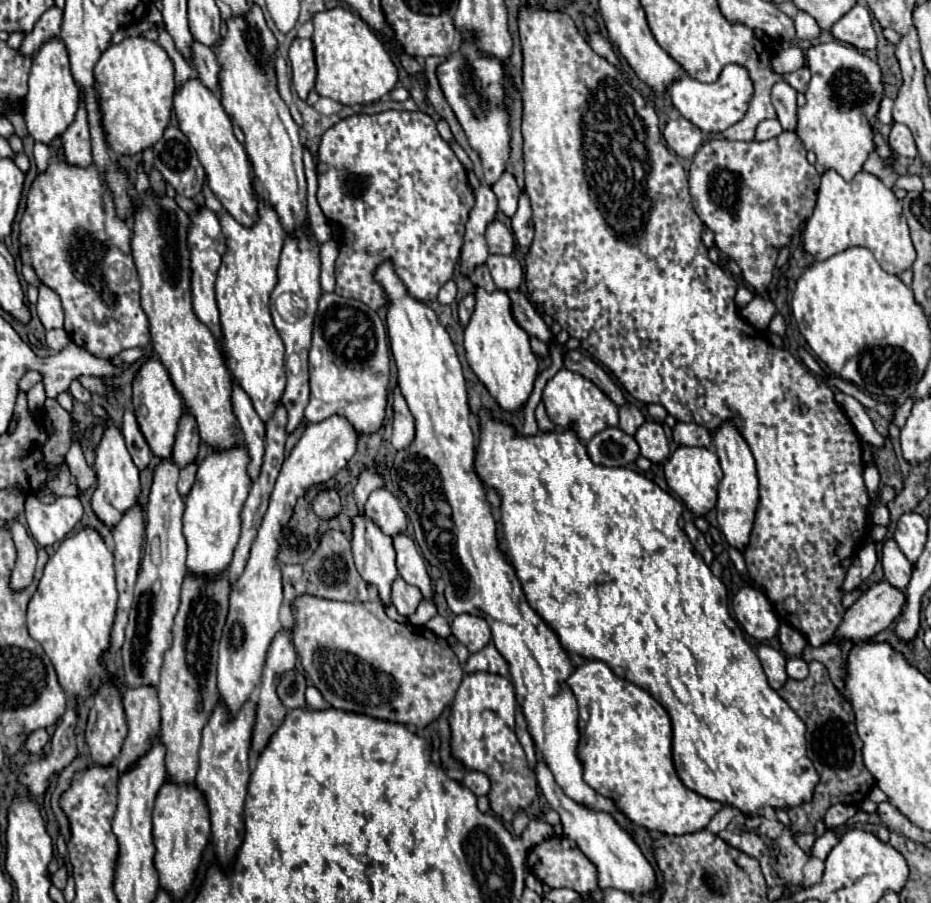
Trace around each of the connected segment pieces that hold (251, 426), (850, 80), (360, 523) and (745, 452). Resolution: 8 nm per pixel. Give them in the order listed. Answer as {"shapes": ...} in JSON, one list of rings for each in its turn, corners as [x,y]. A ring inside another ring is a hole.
{"shapes":[[[[233,383],[233,409],[239,421],[239,427],[243,431],[243,441],[245,449],[249,449],[249,477],[255,481],[259,477],[261,465],[263,465],[263,455],[265,455],[265,425],[255,413],[251,399],[247,393]]],[[[819,43],[811,47],[807,53],[807,67],[811,71],[809,89],[805,93],[807,103],[799,107],[799,123],[797,123],[797,135],[801,137],[807,151],[813,151],[817,155],[815,169],[819,173],[825,173],[829,169],[837,171],[845,181],[851,181],[861,169],[867,159],[867,155],[873,151],[873,123],[879,109],[879,101],[883,97],[883,85],[881,85],[881,69],[875,61],[871,61],[867,55],[859,53],[855,47],[845,43]]],[[[369,517],[353,519],[353,557],[359,575],[377,587],[381,607],[391,605],[391,585],[397,579],[395,549],[391,537],[385,535]]],[[[723,423],[715,433],[713,441],[717,447],[717,457],[723,469],[723,479],[719,481],[717,487],[716,513],[719,527],[731,547],[737,551],[743,551],[745,545],[749,543],[751,531],[753,531],[753,521],[757,515],[757,501],[759,501],[759,491],[757,491],[757,473],[755,473],[755,461],[753,455],[745,443],[745,439],[739,435],[733,423]]]]}

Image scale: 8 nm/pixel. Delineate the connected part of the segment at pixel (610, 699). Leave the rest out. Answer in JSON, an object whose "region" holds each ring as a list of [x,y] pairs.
{"region":[[[585,661],[567,679],[579,703],[579,747],[577,755],[583,763],[583,779],[607,799],[613,799],[619,813],[629,821],[649,831],[661,831],[665,835],[687,835],[707,827],[711,817],[723,807],[719,801],[705,799],[687,789],[673,769],[671,759],[671,719],[667,711],[641,687],[617,677],[603,661]]]}

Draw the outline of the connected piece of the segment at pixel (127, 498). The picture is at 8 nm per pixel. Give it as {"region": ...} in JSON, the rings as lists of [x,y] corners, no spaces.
{"region":[[[107,427],[103,433],[103,439],[97,447],[97,457],[95,457],[95,473],[97,473],[97,487],[95,493],[91,497],[91,509],[97,515],[99,521],[103,521],[109,529],[113,529],[117,525],[117,521],[121,521],[121,517],[133,509],[135,505],[139,505],[139,497],[141,497],[141,481],[139,481],[139,469],[135,467],[123,435],[117,427]]]}

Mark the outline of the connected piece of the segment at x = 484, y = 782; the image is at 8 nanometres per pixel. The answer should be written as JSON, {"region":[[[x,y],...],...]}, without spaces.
{"region":[[[469,771],[463,781],[461,781],[463,787],[471,789],[477,797],[483,797],[489,793],[489,779],[485,773],[479,773],[479,771]]]}

